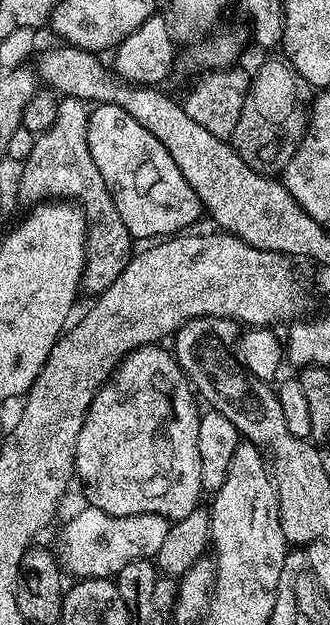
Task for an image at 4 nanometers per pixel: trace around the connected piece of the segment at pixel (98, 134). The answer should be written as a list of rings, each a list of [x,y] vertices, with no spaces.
[[[97,104],[91,109],[88,145],[94,166],[98,166],[98,174],[102,174],[110,190],[122,222],[126,222],[126,230],[137,241],[171,238],[191,229],[188,227],[202,216],[198,194],[190,190],[190,182],[182,178],[182,170],[170,158],[166,146],[146,126],[138,126],[138,121],[130,118],[122,106]]]

